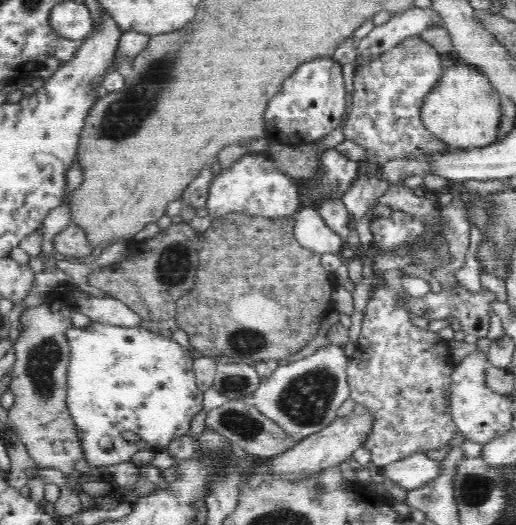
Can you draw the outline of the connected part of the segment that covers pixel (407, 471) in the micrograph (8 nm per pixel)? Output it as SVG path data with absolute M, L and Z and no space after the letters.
M415 453L385 466L385 477L406 490L413 490L432 481L444 469L441 461L428 458L425 453Z

